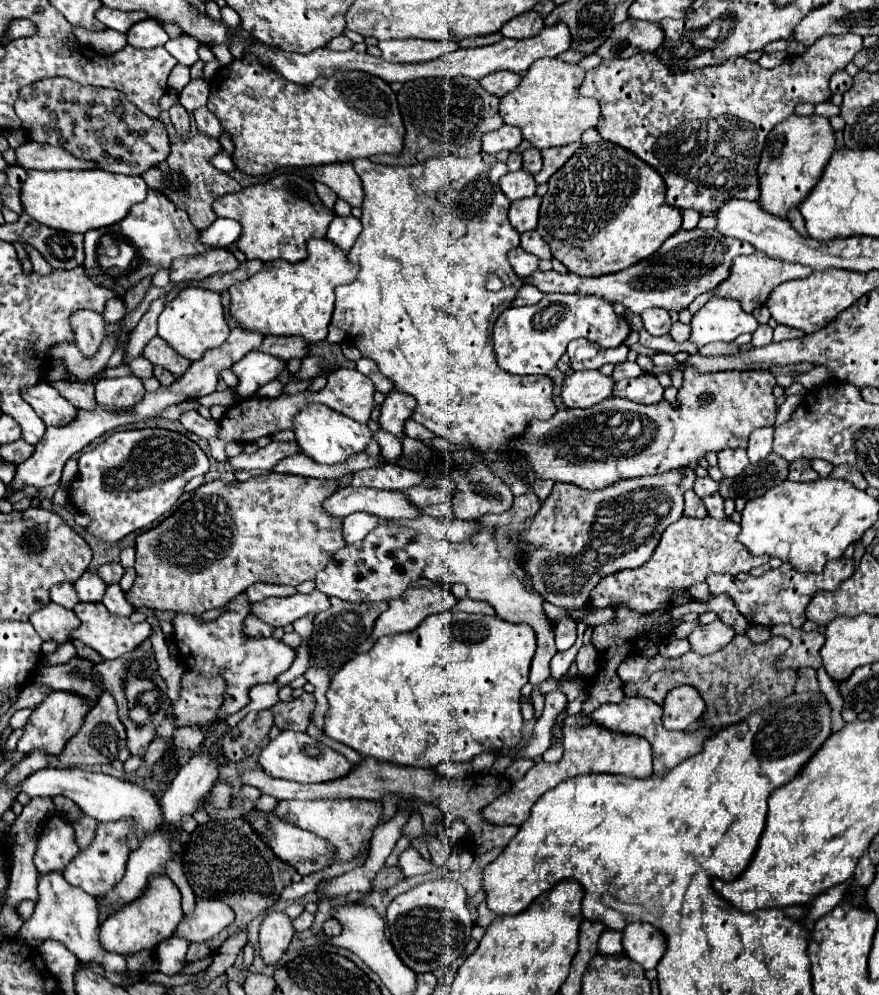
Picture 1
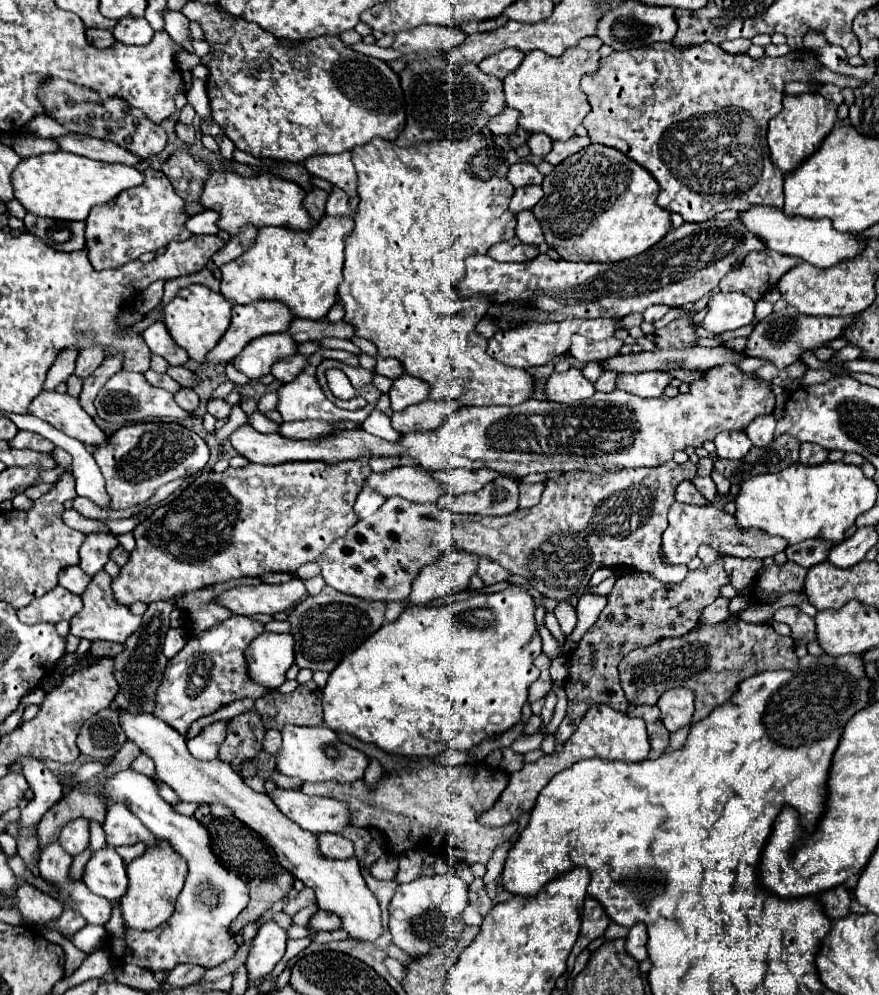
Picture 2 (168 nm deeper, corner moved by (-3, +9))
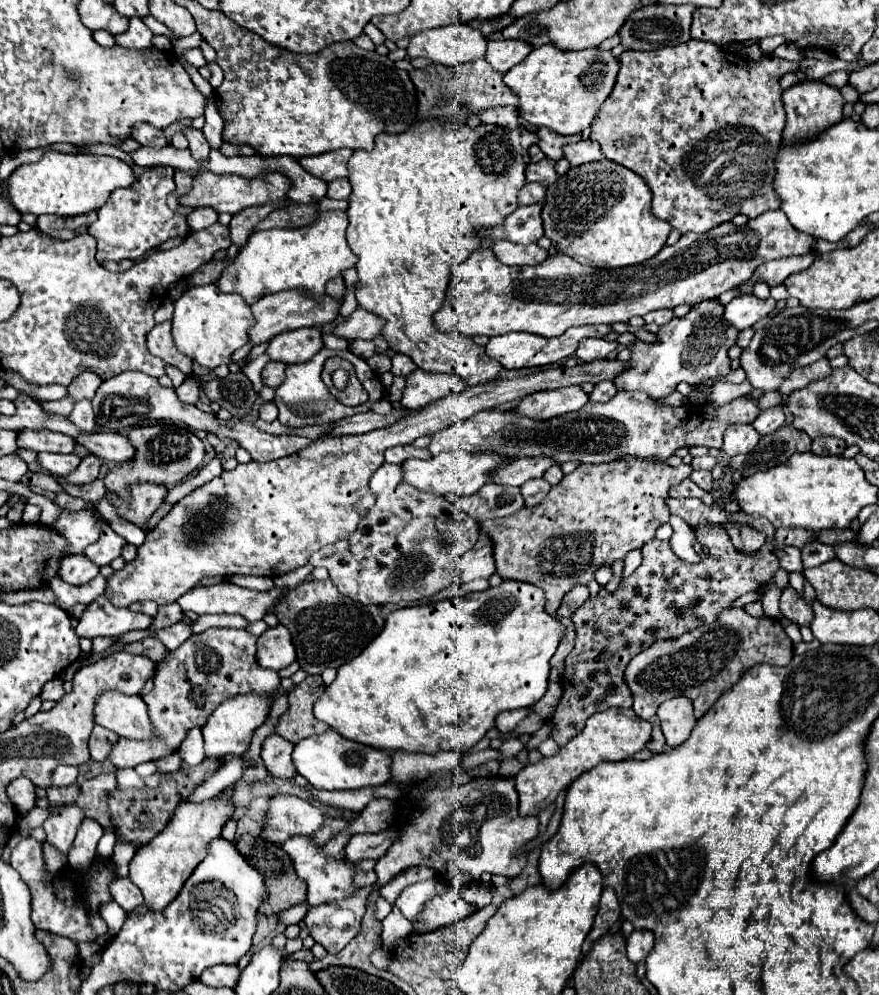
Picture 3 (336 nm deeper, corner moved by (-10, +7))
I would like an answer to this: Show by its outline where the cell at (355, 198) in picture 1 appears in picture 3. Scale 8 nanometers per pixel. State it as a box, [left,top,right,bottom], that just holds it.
[298,149,352,183]

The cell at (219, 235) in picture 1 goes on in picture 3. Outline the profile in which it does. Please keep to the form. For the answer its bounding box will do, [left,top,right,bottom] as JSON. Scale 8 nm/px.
[188,209,218,231]

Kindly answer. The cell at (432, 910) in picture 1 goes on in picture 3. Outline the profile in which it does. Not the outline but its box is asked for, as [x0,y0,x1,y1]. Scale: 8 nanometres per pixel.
[396,879,444,923]

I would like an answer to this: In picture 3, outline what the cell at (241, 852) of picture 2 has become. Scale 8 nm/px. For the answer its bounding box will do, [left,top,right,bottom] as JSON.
[236,833,306,915]

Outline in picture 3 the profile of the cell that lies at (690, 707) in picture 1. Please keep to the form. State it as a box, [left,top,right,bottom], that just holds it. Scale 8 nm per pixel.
[656,697,696,747]

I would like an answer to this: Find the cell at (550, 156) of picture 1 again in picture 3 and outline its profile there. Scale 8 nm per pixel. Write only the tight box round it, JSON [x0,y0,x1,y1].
[564,141,602,165]

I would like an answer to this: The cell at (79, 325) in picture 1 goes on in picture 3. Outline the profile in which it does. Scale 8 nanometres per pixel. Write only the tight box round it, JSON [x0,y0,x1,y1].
[68,371,102,401]

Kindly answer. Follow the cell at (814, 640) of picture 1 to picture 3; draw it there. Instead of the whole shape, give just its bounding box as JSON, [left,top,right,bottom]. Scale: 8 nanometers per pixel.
[780,585,814,627]

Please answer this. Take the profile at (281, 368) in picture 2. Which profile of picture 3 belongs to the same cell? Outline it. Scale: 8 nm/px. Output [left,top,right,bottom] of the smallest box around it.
[262,363,286,387]

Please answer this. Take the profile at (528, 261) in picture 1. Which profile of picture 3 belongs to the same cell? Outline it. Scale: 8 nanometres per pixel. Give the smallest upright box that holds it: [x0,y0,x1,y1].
[492,241,548,265]

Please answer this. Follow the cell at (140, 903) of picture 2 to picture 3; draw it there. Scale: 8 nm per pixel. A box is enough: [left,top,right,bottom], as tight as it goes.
[130,799,232,913]

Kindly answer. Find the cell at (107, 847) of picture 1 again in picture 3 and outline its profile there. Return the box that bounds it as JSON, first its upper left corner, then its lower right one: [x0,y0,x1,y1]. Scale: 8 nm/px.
[110,877,142,911]

